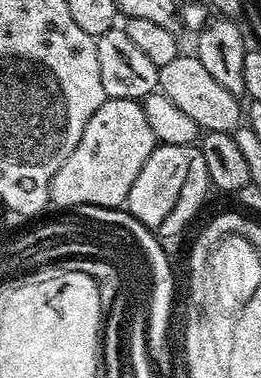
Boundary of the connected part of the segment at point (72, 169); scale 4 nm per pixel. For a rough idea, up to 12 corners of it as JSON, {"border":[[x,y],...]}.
{"border":[[105,99],[58,167],[60,209],[123,206],[157,144],[140,101]]}

